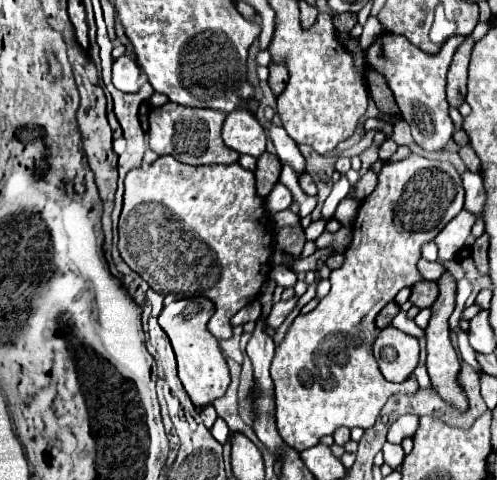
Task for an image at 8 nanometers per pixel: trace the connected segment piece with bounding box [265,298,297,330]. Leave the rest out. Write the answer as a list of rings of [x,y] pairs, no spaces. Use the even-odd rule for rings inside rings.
[[[291,298],[291,300],[287,300],[287,302],[277,302],[277,304],[273,304],[273,308],[271,308],[265,324],[267,324],[269,328],[275,328],[275,330],[277,330],[277,328],[283,324],[283,320],[287,318],[287,314],[293,310],[295,304],[297,304],[297,298]]]

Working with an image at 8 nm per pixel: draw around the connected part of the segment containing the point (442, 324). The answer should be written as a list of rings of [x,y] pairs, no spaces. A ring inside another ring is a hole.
[[[445,272],[445,274],[437,280],[437,286],[439,286],[439,296],[437,296],[435,304],[431,306],[431,318],[429,318],[429,324],[427,324],[427,328],[425,328],[425,340],[427,340],[427,372],[429,372],[431,382],[435,384],[435,390],[441,394],[441,398],[447,400],[449,404],[453,404],[455,408],[465,410],[465,408],[467,408],[467,398],[465,398],[463,388],[461,388],[459,382],[457,382],[459,358],[457,358],[455,348],[451,346],[451,340],[449,340],[449,326],[447,326],[447,320],[449,320],[453,308],[455,308],[455,288],[457,288],[457,282],[455,282],[455,278],[451,276],[451,272]]]

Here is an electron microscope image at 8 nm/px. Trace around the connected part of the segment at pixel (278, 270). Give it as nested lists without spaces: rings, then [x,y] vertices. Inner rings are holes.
[[[273,266],[269,272],[269,278],[273,278],[275,284],[279,284],[283,288],[291,288],[297,282],[297,274],[287,266]]]

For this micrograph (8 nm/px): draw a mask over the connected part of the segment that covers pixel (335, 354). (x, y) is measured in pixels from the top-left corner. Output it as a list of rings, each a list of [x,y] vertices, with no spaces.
[[[409,154],[381,168],[375,190],[361,202],[353,220],[353,238],[343,252],[345,262],[329,276],[331,292],[309,314],[293,320],[275,350],[271,364],[275,422],[287,446],[303,452],[341,426],[371,428],[391,394],[417,390],[415,378],[393,384],[377,368],[371,352],[379,334],[375,316],[401,288],[423,280],[417,272],[421,246],[463,210],[463,194],[461,176],[449,162]]]

